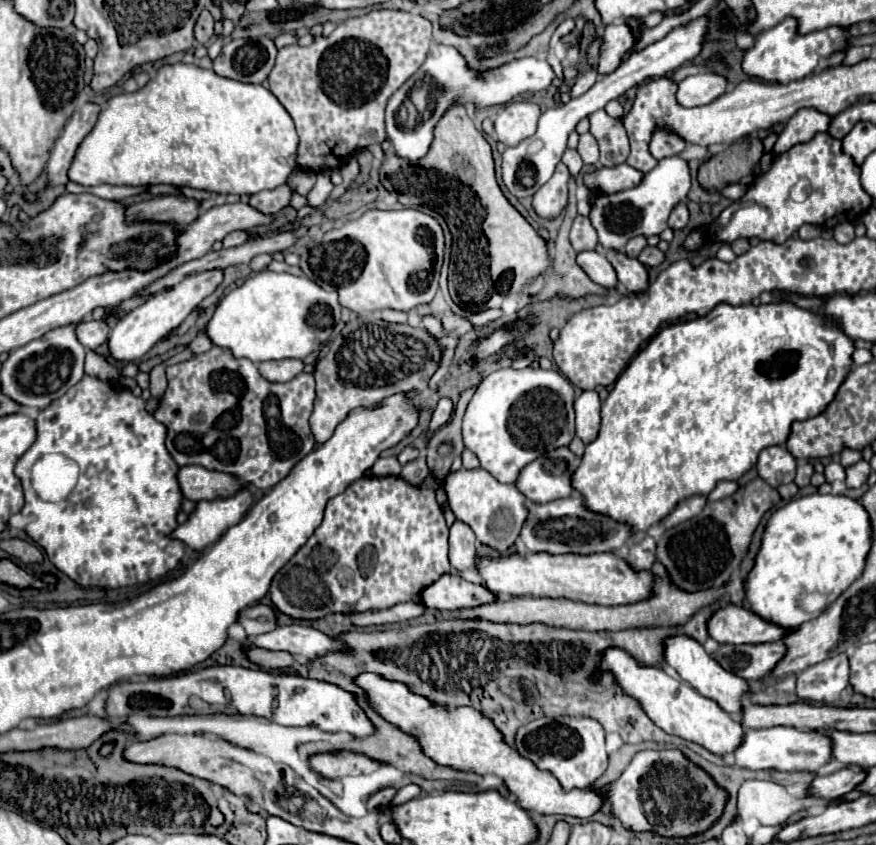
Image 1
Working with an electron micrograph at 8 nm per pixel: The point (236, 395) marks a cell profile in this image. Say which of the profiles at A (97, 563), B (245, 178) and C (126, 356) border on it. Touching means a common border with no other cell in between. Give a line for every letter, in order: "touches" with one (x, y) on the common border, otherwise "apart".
A: touches (165, 440)
B: apart
C: apart

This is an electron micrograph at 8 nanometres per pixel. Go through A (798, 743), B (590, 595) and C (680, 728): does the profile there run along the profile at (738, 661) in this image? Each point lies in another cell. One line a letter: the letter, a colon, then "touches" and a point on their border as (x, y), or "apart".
A: apart
B: apart
C: apart

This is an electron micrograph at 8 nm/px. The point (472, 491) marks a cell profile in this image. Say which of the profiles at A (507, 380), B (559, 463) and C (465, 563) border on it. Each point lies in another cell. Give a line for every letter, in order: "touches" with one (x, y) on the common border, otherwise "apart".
A: touches (494, 476)
B: touches (522, 493)
C: touches (470, 528)

